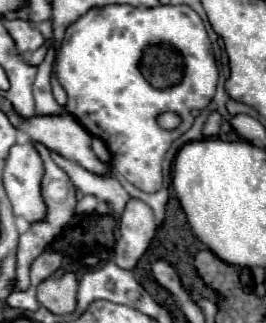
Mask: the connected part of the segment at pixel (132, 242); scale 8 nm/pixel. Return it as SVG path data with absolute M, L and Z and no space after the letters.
M130 199L120 217L120 239L114 247L114 263L122 269L134 269L148 249L156 231L152 209L138 199Z

